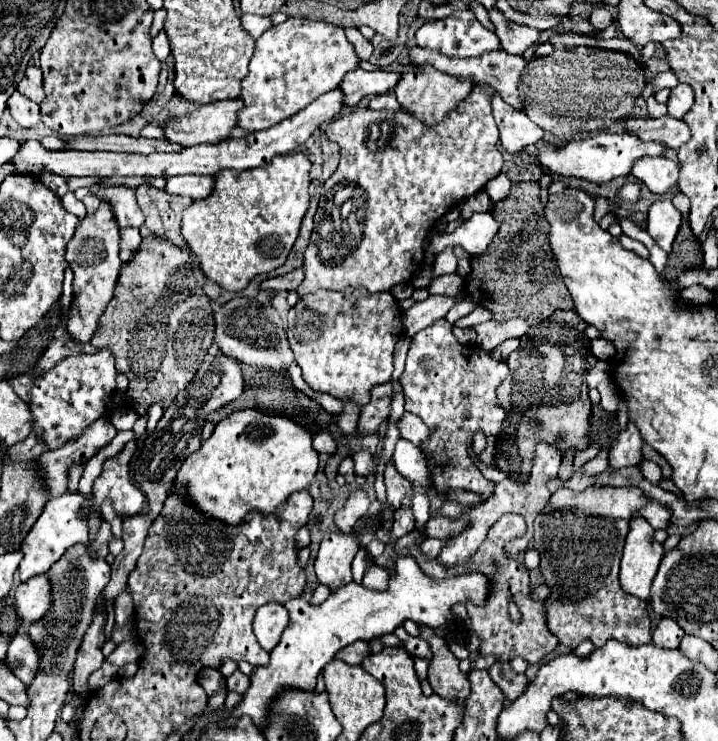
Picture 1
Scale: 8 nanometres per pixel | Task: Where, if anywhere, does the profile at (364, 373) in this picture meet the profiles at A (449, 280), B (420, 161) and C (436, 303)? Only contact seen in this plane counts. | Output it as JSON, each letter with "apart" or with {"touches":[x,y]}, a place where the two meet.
{"A":"apart","B":{"touches":[346,288]},"C":{"touches":[402,322]}}

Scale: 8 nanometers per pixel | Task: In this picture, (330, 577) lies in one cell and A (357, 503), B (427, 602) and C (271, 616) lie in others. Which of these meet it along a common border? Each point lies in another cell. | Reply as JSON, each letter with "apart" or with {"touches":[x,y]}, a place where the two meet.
{"A":{"touches":[343,530]},"B":{"touches":[342,585]},"C":"apart"}

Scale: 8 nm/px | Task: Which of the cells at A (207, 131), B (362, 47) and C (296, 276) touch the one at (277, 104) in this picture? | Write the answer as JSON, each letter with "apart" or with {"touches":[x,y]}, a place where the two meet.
{"A":{"touches":[241,110]},"B":{"touches":[351,43]},"C":"apart"}

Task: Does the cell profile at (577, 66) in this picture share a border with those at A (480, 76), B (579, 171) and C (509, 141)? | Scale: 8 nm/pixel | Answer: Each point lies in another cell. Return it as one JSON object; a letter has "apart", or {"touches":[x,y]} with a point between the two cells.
{"A":{"touches":[518,85]},"B":{"touches":[590,136]},"C":{"touches":[533,121]}}

